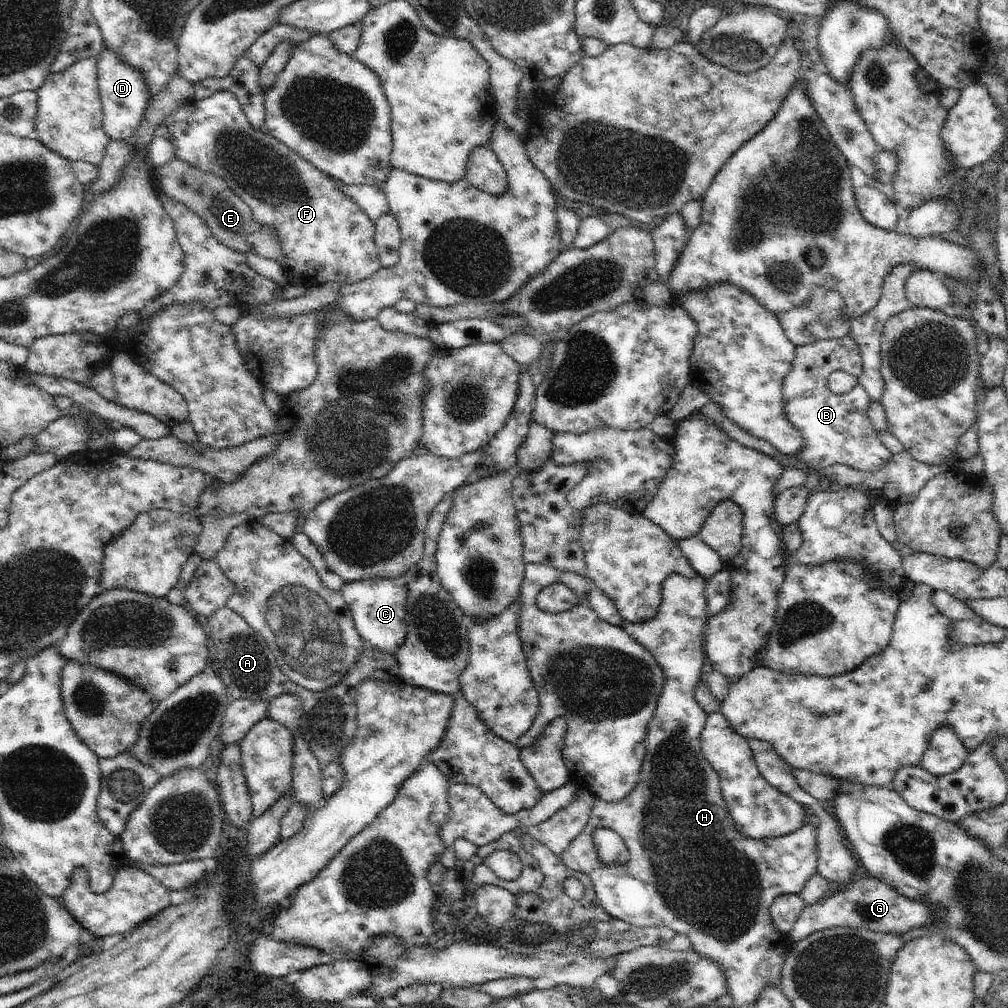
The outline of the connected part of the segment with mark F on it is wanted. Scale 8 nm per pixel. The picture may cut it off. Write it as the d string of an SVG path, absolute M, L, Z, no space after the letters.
M218 91L205 99L190 98L183 106L178 105L161 122L162 127L169 129L173 158L183 160L203 173L223 178L228 188L247 202L254 220L260 222L263 229L274 229L276 225L283 250L283 258L276 262L285 270L286 284L315 286L330 281L352 284L380 269L379 250L374 241L375 222L353 198L339 189L337 179L304 160L267 131L252 127L240 105L231 91Z

